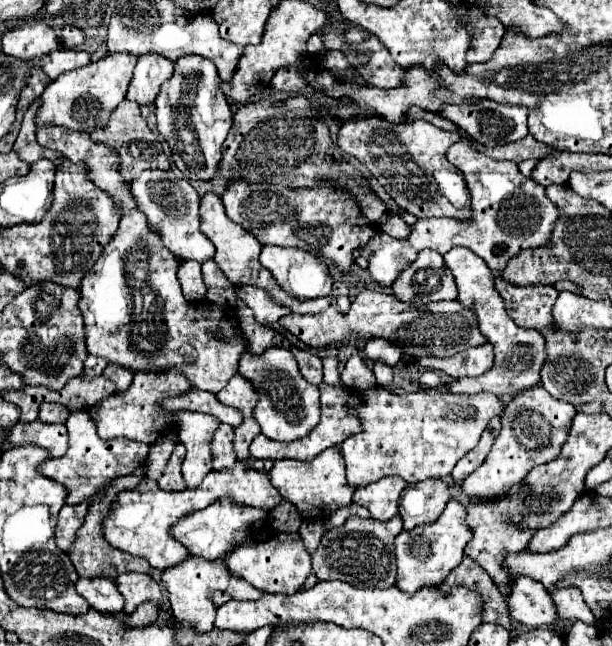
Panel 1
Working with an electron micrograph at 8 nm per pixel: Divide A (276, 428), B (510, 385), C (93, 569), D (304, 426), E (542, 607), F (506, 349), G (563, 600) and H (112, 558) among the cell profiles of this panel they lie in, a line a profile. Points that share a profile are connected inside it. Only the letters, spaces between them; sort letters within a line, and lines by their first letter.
A D
B F
C H
E
G

